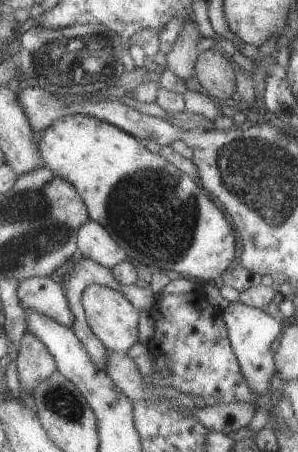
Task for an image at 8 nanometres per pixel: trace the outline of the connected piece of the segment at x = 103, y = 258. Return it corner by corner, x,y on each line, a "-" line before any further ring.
87,221
79,230
79,253
112,269
129,260
126,250
119,246
111,233
97,221

